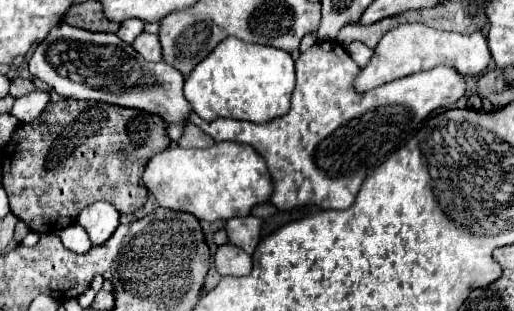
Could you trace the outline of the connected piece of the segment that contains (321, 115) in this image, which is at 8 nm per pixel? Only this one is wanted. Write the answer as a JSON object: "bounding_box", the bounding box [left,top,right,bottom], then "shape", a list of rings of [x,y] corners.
{"bounding_box":[187,41,465,211],"shape":[[[331,41],[315,43],[301,53],[295,65],[297,87],[287,115],[263,125],[221,117],[205,121],[197,113],[189,113],[187,119],[215,141],[251,145],[267,161],[275,181],[271,203],[281,211],[301,205],[319,205],[323,209],[351,207],[365,177],[395,149],[405,145],[427,115],[437,109],[451,109],[465,93],[463,75],[449,67],[421,71],[359,93],[353,87],[359,67],[339,43]]]}

